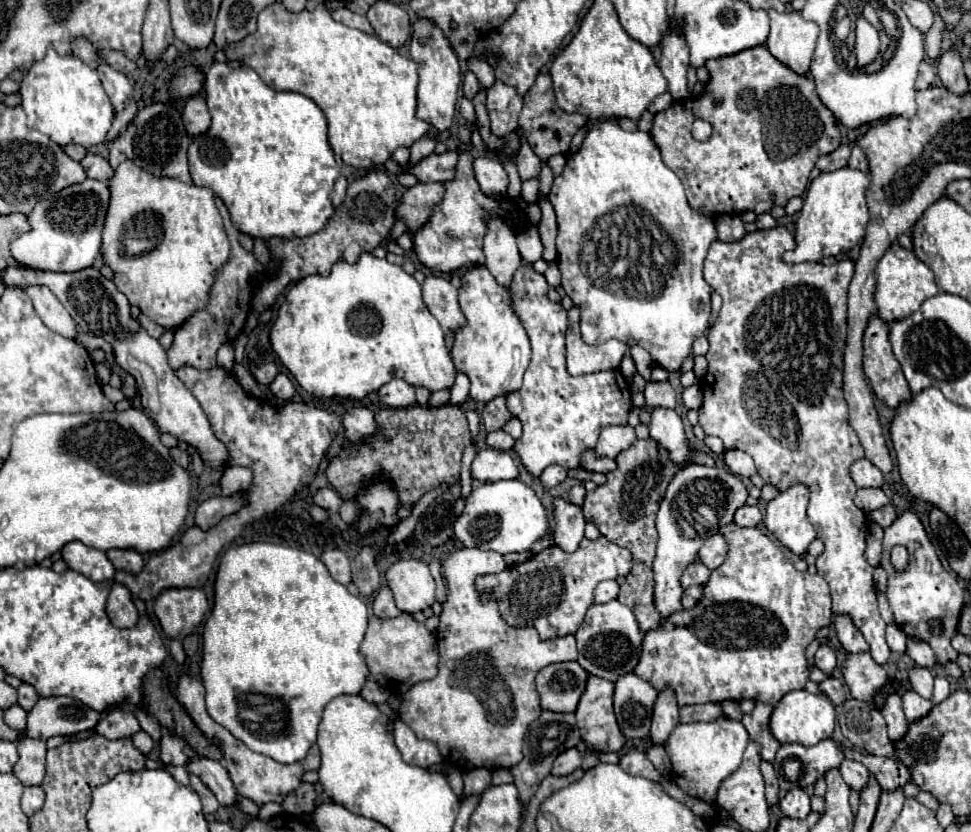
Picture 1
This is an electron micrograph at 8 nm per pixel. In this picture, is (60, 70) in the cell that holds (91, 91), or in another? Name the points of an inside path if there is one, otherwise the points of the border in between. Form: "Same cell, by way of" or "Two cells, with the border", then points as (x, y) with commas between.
Same cell, by way of (73, 77)

